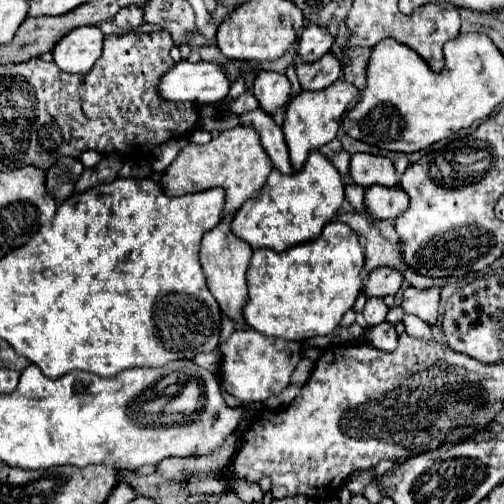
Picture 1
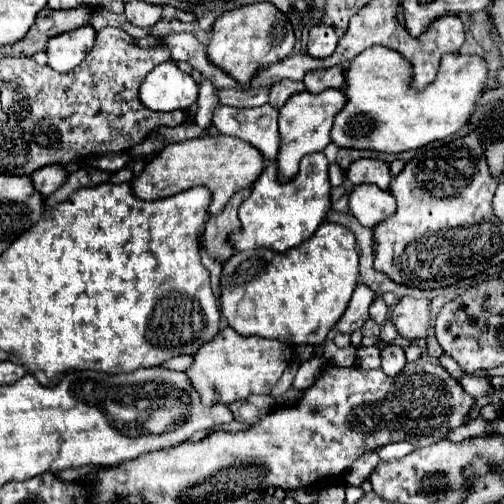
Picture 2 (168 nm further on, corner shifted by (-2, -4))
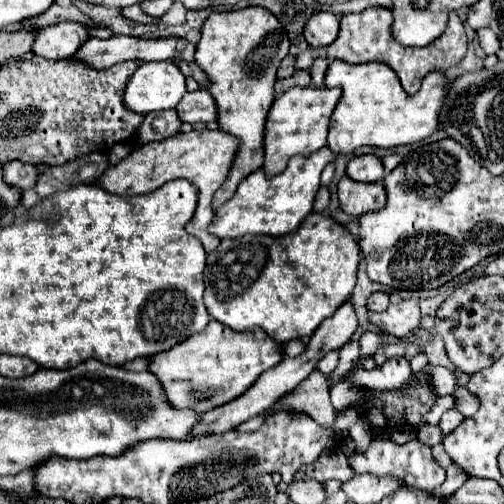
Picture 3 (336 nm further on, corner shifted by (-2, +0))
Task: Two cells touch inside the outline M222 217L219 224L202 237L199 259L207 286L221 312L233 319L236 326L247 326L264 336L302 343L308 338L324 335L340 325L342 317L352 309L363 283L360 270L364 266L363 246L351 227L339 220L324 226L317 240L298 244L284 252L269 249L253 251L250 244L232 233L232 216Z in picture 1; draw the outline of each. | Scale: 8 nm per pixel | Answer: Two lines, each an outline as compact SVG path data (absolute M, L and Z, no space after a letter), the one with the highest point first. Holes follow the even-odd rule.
M227 214L224 215L226 218L222 217L219 224L207 230L202 237L199 259L206 275L208 289L218 302L221 312L233 319L236 326L245 326L242 307L246 304L247 299L246 271L250 264L253 249L248 242L241 240L232 233L231 222L233 218Z
M337 219L324 226L317 240L298 244L280 253L269 249L253 251L246 271L247 299L242 307L245 326L264 336L298 343L335 330L361 294L363 283L360 270L363 266L363 246L358 236L349 225Z

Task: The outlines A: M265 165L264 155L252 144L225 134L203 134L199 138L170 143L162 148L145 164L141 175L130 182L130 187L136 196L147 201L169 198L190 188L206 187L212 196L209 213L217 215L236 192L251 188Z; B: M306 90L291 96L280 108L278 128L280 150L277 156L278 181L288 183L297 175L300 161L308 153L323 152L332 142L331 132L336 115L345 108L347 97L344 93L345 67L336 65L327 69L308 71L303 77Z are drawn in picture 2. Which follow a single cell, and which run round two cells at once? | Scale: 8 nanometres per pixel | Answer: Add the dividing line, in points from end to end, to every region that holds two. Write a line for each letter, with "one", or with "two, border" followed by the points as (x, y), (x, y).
A: one
B: two, border (306, 90), (312, 93), (318, 93), (327, 87), (343, 90)

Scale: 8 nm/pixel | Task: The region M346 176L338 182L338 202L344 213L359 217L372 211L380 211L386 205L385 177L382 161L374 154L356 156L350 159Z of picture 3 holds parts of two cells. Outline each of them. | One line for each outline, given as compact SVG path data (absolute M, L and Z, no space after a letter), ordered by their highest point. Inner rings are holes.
M374 154L356 156L345 167L347 176L356 182L379 183L385 177L382 161Z
M342 176L338 182L338 202L344 213L359 217L372 211L380 211L386 205L386 190L383 181L379 183L360 183L349 176Z

